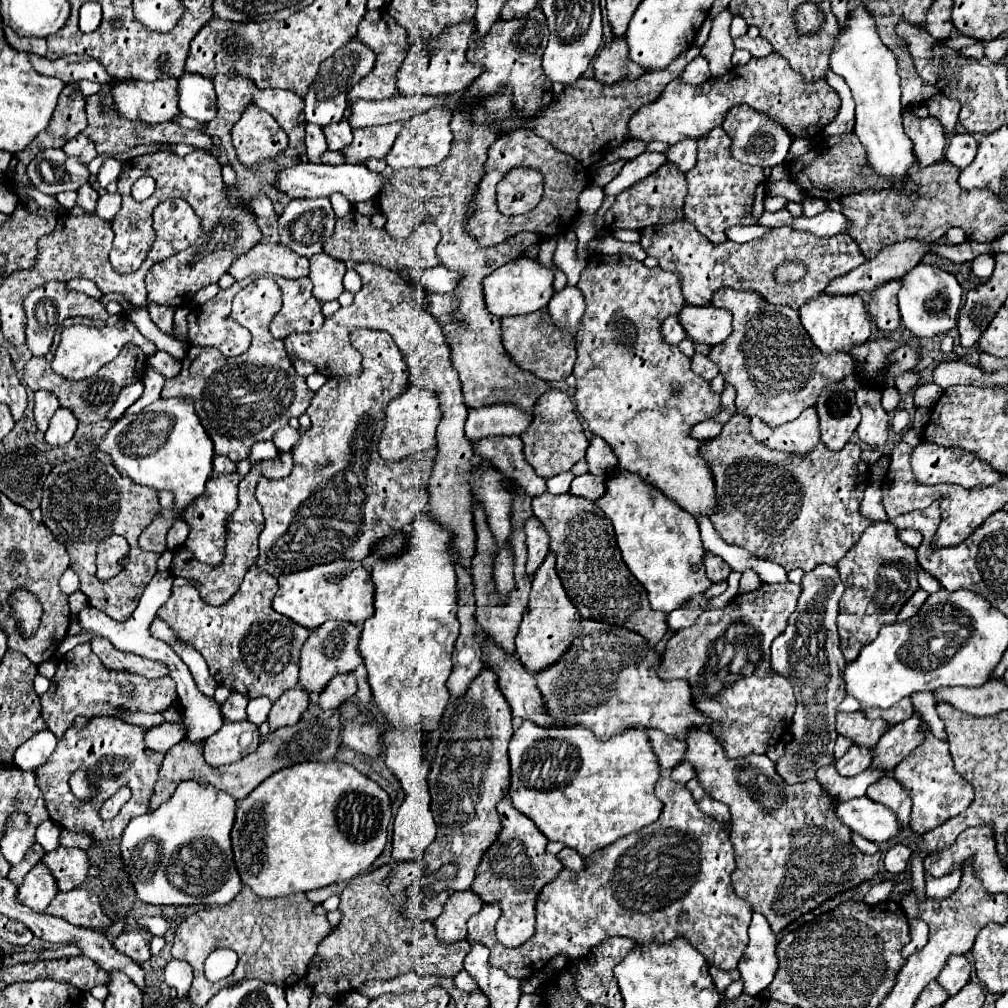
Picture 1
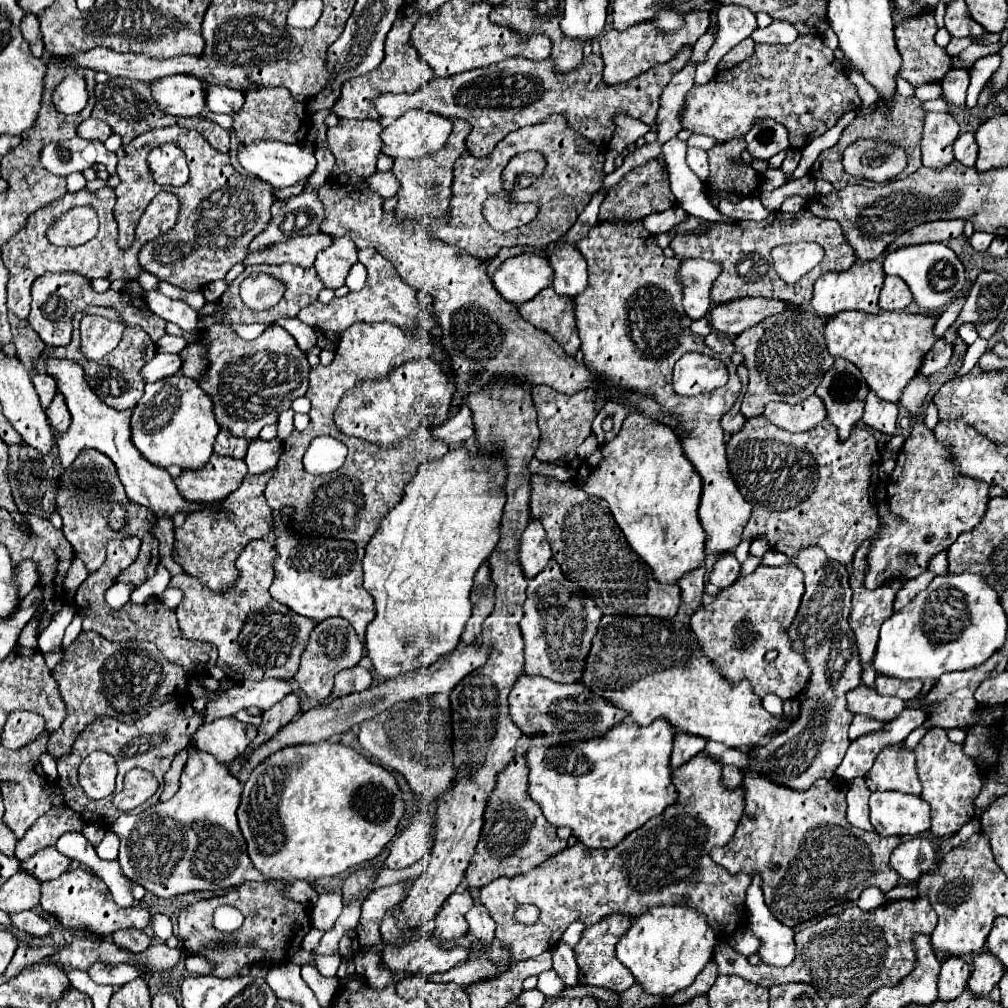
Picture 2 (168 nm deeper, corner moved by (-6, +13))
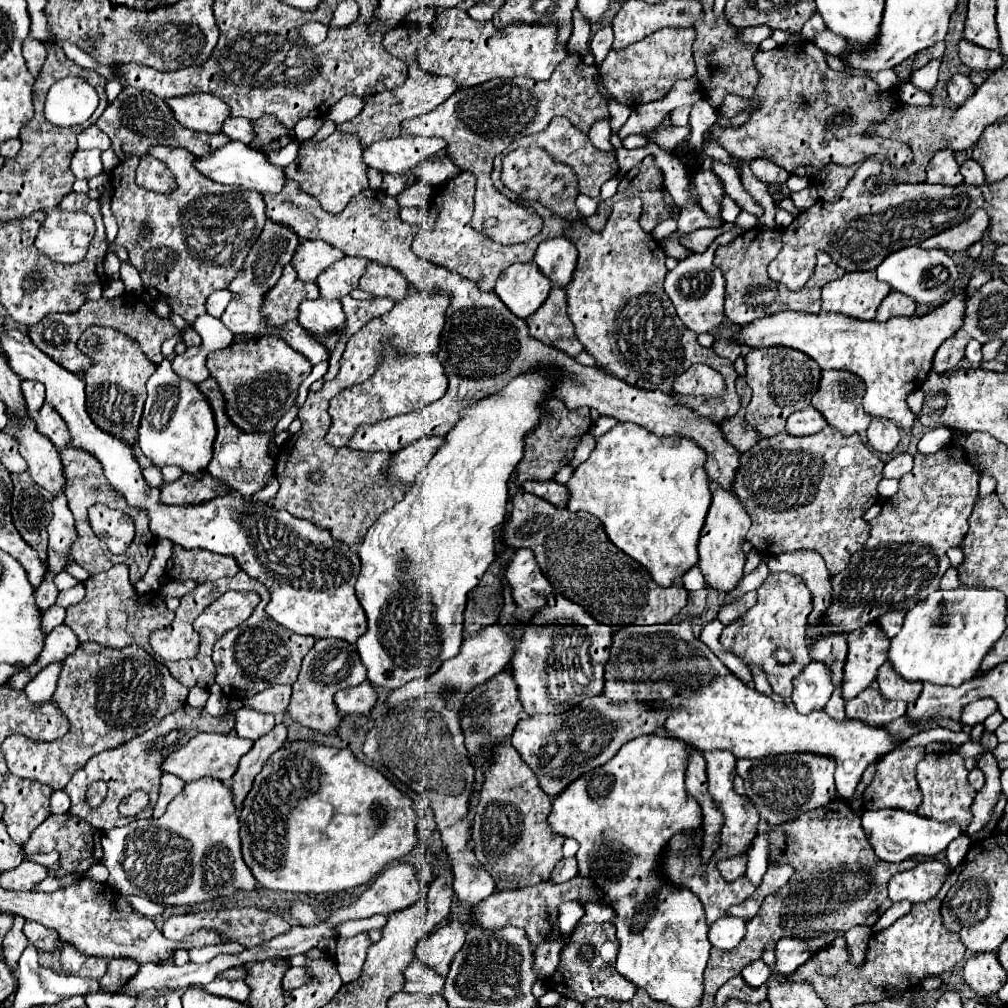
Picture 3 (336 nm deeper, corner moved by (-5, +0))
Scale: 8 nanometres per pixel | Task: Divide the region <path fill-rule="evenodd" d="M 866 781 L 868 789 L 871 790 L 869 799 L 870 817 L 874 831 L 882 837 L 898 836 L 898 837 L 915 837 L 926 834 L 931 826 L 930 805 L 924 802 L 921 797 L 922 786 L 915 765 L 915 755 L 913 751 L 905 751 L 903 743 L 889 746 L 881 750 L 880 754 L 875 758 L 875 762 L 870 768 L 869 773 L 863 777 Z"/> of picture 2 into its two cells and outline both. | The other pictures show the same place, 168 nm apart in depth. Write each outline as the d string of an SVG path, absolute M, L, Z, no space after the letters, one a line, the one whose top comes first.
M903 743L881 750L869 773L863 777L868 789L898 791L921 797L922 786L915 765L913 751L905 751Z
M874 791L869 807L874 831L882 837L922 836L930 829L930 805L922 797L898 791Z

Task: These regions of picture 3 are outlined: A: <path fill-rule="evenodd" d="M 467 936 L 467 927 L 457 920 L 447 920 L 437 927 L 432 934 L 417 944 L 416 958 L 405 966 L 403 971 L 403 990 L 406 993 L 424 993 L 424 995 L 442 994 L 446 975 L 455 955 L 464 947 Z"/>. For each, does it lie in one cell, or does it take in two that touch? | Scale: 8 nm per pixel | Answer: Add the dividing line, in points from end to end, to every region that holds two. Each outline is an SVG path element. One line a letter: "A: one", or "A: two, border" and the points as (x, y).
A: two, border (415, 958), (430, 966), (444, 978)

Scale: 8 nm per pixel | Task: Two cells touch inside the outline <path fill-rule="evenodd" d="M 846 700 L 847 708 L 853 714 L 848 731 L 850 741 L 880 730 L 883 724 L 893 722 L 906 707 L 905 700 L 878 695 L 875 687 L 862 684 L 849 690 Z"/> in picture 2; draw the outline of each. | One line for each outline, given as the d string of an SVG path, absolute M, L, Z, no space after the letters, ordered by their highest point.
M862 684L854 690L849 690L846 700L851 714L875 718L883 724L893 722L906 707L905 700L894 696L878 695L875 687L870 688Z
M861 714L853 715L852 723L849 726L848 736L850 741L861 737L867 733L873 733L883 727L883 722L875 718L863 716Z

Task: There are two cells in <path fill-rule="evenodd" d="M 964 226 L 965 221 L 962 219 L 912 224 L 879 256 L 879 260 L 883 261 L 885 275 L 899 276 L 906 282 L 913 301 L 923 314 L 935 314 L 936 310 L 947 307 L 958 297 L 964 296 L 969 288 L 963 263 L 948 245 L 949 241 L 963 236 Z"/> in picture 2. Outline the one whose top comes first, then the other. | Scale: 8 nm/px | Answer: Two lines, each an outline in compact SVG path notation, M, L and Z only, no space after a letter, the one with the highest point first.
M962 219L935 220L922 224L912 224L905 233L900 234L888 245L886 251L879 256L883 261L887 254L899 247L916 246L918 244L938 242L948 244L949 241L963 236L965 221Z
M930 242L916 246L899 247L883 259L885 275L899 276L906 282L913 301L923 314L935 314L947 307L958 297L964 296L969 288L967 275L959 255L948 244Z

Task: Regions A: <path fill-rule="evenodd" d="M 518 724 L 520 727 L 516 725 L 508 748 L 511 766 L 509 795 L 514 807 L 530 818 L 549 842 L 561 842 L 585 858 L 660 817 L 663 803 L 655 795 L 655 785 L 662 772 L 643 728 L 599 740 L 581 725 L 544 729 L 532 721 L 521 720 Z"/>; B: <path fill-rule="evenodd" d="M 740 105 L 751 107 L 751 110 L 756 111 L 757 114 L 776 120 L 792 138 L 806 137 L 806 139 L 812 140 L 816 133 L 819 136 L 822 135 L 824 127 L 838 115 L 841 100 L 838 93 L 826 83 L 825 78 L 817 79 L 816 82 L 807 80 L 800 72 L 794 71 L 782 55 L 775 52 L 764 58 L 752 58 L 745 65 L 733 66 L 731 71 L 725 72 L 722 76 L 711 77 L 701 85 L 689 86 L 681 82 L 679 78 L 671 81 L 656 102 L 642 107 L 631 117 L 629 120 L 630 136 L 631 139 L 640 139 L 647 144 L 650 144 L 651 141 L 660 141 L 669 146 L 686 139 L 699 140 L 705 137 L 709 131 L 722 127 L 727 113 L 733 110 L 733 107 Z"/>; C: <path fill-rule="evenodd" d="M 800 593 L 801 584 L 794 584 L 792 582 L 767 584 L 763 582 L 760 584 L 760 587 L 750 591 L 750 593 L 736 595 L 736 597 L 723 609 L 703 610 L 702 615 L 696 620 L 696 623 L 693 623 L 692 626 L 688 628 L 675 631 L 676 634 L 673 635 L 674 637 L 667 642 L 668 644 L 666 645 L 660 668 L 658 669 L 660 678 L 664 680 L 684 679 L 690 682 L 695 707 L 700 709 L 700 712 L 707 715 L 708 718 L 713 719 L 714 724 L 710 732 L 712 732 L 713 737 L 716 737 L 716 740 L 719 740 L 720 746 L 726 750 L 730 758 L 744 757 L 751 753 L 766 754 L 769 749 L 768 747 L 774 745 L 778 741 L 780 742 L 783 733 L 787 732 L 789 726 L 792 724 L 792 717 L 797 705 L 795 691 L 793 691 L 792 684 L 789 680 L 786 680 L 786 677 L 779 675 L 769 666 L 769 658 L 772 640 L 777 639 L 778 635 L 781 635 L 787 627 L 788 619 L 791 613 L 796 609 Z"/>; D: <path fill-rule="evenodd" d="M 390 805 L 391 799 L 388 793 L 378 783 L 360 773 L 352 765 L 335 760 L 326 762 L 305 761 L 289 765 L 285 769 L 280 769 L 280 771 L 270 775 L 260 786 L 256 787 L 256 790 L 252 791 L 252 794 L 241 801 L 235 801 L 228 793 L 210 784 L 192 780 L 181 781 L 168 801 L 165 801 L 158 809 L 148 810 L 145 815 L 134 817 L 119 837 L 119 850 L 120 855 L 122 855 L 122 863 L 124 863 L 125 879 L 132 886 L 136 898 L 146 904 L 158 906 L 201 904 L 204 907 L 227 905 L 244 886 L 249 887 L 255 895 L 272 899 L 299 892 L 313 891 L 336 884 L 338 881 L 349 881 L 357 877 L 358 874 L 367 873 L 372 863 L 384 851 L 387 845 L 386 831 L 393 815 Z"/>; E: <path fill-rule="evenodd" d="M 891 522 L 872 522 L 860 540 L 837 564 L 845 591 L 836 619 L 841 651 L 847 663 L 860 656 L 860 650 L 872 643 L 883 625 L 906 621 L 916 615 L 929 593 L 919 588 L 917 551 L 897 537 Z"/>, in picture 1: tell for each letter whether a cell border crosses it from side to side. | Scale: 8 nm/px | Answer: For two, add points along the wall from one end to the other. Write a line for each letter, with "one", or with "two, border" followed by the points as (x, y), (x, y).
A: one
B: one
C: one
D: two, border (237, 801), (233, 825), (230, 829), (230, 844), (236, 870), (245, 885)
E: two, border (918, 587), (899, 609), (895, 617), (896, 621)

